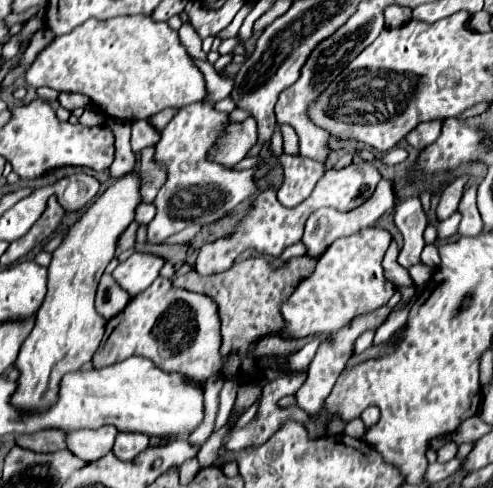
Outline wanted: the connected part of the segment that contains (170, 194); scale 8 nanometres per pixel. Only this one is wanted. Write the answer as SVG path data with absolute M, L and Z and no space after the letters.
M195 102L181 108L167 128L163 128L161 140L155 146L155 164L167 168L167 182L155 196L153 204L157 214L147 224L147 242L163 242L165 238L181 232L191 220L199 224L219 220L255 192L253 170L235 172L229 166L207 160L207 150L215 144L225 122L227 114L213 110L211 104Z

